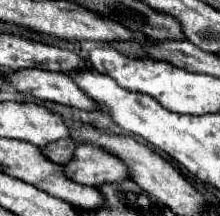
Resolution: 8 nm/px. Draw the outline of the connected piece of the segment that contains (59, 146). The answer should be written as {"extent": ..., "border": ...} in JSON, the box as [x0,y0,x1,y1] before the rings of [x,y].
{"extent":[40,138,74,166],"border":[[[68,138],[66,140],[56,140],[48,146],[42,146],[40,150],[44,152],[44,156],[50,160],[50,162],[56,162],[62,166],[62,162],[66,164],[70,158],[72,158],[72,152],[74,152],[74,142],[70,142]]]}

